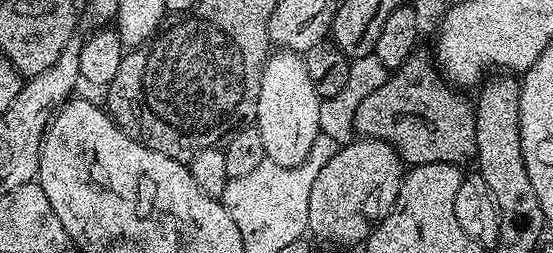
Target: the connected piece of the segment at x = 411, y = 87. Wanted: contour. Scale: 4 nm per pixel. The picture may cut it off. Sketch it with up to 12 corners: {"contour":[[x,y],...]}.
{"contour":[[414,56],[354,131],[409,168],[477,156],[474,103]]}

